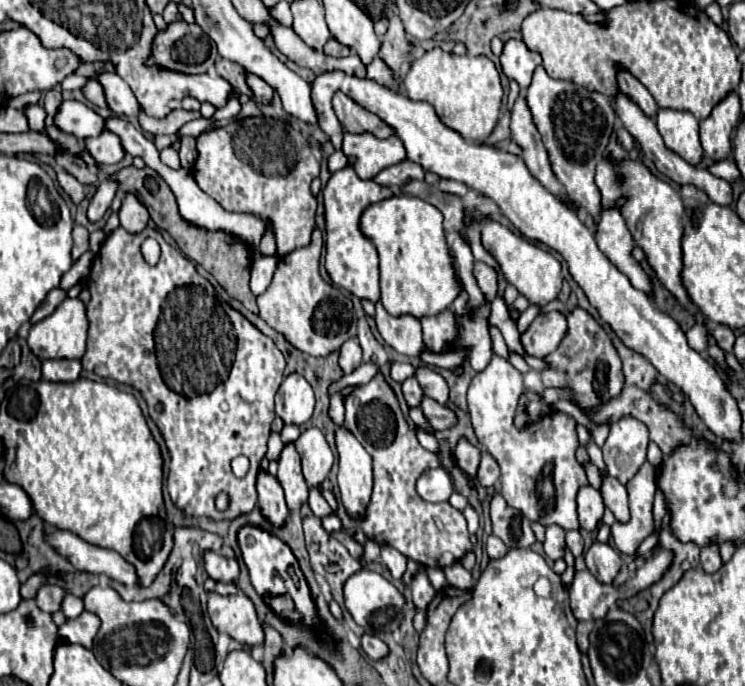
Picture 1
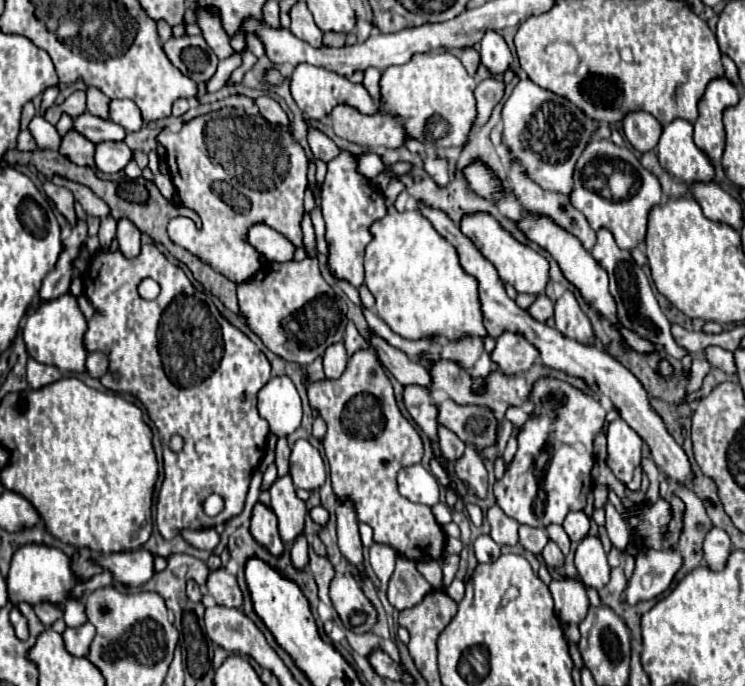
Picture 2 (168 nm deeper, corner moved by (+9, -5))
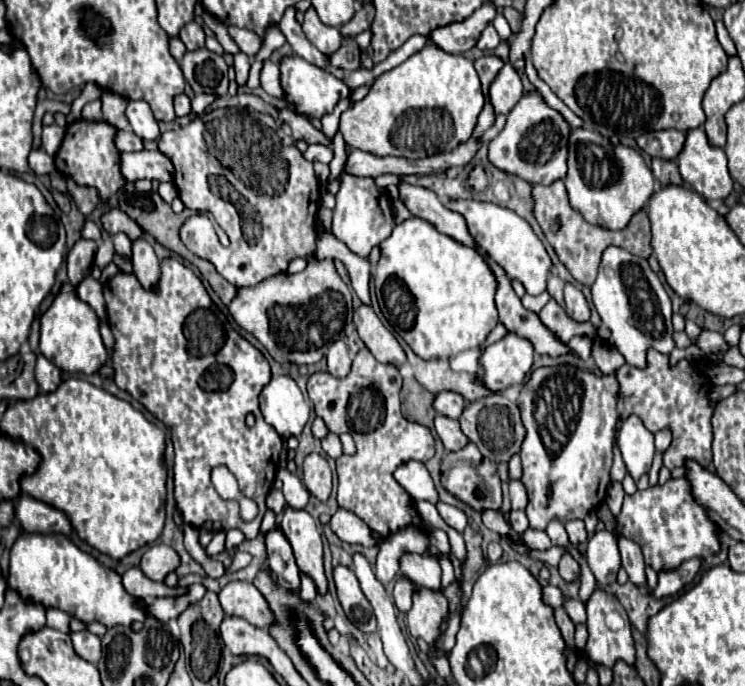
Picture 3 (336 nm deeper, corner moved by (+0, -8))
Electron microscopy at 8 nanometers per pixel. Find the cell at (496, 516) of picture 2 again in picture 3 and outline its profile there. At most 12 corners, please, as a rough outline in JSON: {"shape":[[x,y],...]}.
{"shape":[[511,511],[509,525],[523,535],[529,527],[525,511]]}

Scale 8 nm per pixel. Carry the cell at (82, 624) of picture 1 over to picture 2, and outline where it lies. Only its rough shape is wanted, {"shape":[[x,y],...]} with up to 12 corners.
{"shape":[[94,626],[66,628],[64,646],[72,656],[86,656]]}

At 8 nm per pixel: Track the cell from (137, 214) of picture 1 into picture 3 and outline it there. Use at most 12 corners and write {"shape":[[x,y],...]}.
{"shape":[[145,237],[133,241],[131,263],[149,289],[159,279],[159,259]]}

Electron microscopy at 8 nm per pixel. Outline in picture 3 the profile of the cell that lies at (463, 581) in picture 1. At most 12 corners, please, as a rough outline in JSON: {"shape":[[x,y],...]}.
{"shape":[[407,555],[401,573],[439,589],[441,567],[427,555]]}

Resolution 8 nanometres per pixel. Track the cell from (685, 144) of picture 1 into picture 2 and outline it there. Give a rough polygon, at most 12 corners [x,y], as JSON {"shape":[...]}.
{"shape":[[692,124],[664,126],[660,166],[686,184],[712,182],[714,166]]}

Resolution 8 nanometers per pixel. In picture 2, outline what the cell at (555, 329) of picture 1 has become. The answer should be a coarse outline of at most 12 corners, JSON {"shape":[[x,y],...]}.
{"shape":[[504,332],[490,360],[504,374],[528,370],[538,350],[520,334]]}

